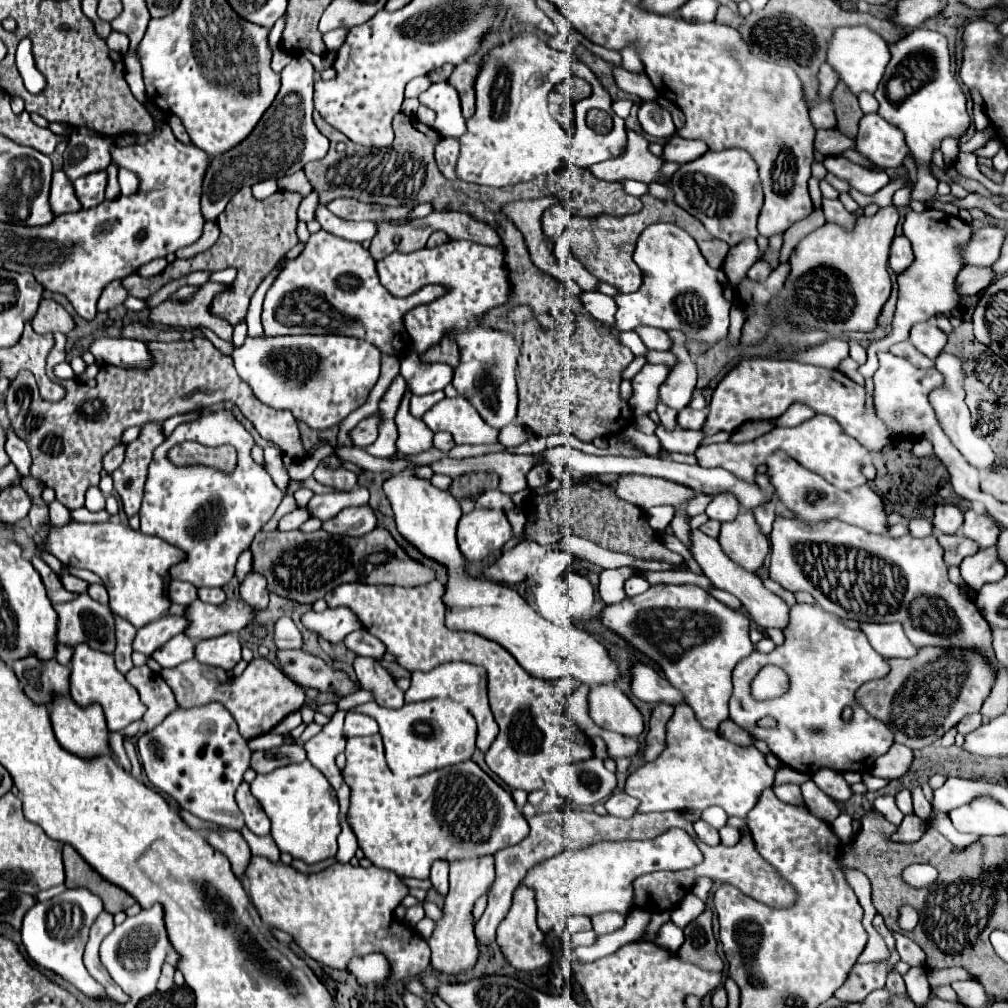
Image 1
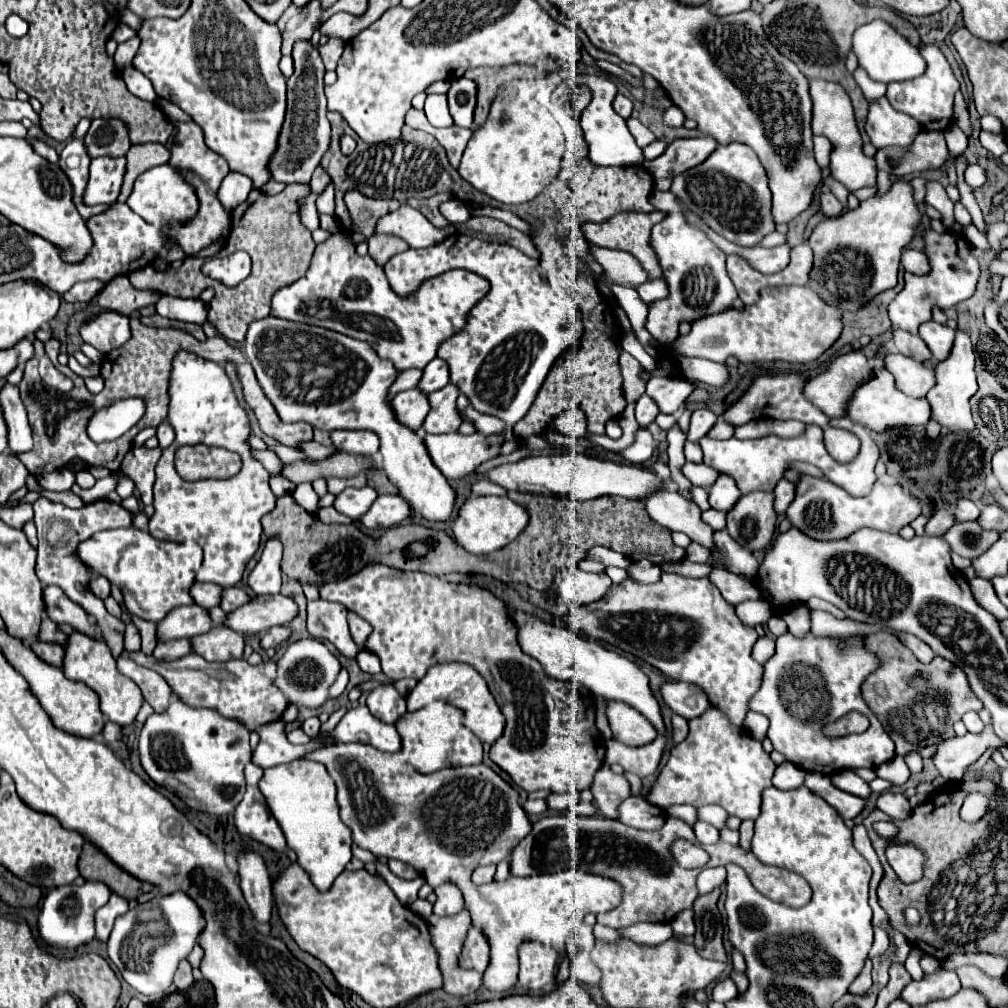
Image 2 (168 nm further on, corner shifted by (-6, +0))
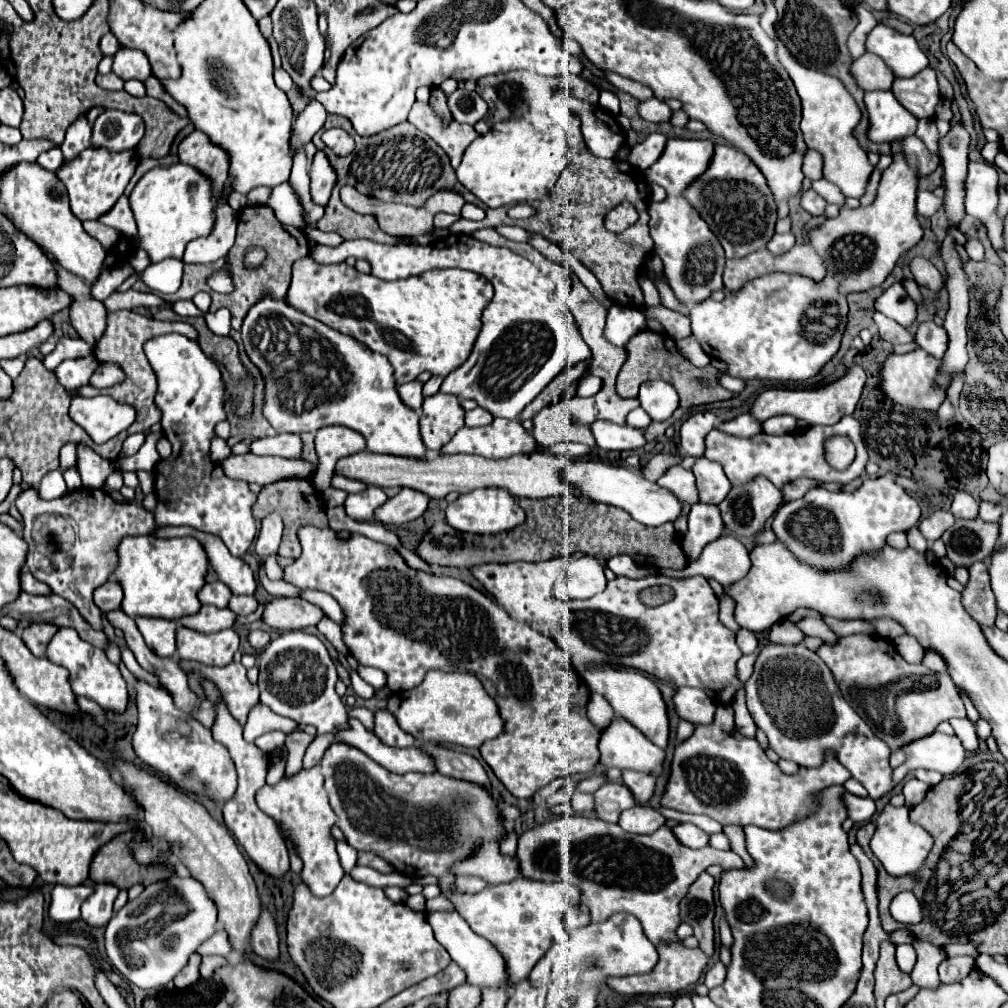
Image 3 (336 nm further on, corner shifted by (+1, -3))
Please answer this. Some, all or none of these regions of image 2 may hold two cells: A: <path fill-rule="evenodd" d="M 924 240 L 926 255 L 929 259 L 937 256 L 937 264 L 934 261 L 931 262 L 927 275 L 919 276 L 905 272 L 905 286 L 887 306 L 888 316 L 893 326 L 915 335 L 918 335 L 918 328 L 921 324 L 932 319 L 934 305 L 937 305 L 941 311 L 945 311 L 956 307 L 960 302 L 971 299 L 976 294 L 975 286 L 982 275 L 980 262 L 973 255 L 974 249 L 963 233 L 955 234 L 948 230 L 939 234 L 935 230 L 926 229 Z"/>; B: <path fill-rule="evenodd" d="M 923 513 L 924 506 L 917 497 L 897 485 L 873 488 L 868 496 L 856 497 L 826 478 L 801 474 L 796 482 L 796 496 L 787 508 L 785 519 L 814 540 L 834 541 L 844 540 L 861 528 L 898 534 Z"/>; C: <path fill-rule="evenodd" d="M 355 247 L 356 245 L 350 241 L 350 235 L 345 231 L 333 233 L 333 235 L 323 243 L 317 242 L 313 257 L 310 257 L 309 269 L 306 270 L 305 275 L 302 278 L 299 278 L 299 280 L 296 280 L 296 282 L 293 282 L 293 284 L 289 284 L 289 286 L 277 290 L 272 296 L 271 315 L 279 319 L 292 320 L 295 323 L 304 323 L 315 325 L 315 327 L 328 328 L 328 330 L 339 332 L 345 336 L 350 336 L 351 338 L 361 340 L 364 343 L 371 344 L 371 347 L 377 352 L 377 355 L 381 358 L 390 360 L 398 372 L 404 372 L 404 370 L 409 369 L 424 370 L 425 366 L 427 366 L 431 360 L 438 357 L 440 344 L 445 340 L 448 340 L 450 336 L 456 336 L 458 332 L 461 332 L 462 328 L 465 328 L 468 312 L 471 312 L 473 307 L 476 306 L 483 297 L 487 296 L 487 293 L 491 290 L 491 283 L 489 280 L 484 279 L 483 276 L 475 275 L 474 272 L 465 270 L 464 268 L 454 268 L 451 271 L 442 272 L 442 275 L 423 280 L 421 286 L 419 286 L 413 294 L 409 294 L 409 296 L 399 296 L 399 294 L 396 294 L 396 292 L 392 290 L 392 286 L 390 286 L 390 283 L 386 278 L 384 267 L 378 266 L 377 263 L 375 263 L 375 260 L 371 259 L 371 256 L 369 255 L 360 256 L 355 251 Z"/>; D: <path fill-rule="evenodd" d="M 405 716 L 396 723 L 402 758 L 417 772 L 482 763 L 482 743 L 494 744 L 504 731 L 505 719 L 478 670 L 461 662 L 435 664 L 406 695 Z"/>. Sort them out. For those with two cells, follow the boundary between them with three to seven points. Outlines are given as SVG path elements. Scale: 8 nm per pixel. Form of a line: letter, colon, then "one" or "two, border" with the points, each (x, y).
A: one
B: one
C: one
D: two, border (407, 711), (415, 711), (432, 701), (450, 703), (462, 713), (462, 723), (482, 742)

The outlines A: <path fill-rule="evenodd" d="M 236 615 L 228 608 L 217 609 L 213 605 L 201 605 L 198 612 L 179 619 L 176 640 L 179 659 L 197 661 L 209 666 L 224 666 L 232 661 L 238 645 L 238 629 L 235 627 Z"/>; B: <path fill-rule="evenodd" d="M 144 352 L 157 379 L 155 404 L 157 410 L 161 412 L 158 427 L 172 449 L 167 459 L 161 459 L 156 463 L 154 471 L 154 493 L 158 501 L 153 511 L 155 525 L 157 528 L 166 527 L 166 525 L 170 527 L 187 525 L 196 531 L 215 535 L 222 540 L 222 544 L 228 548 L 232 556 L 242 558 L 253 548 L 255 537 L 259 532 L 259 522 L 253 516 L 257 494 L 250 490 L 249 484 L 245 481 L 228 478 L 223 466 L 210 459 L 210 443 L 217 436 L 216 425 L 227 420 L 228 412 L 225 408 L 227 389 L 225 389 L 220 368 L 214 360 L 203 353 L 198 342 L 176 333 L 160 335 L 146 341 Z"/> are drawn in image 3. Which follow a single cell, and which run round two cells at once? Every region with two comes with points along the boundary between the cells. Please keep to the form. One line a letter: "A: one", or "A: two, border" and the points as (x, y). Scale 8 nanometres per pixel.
A: two, border (178, 625), (183, 625), (200, 633), (214, 632), (225, 627), (234, 627)
B: one

